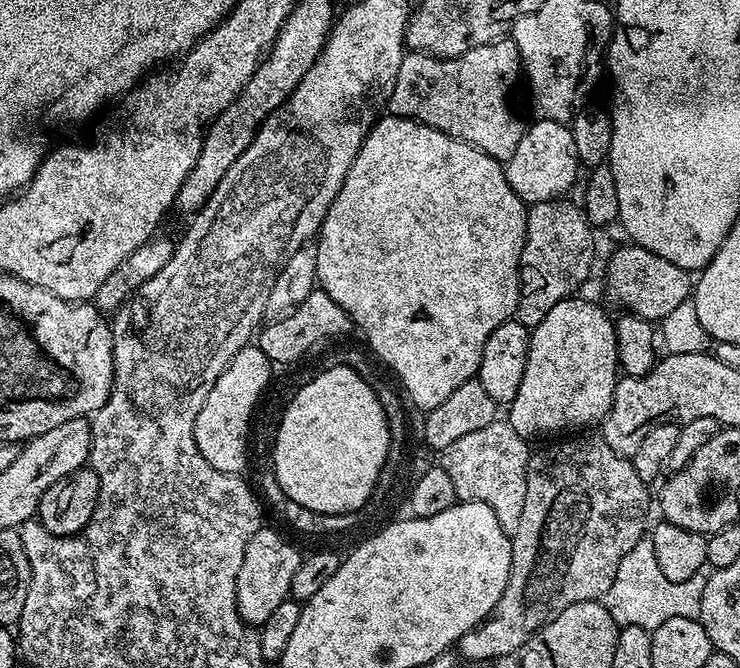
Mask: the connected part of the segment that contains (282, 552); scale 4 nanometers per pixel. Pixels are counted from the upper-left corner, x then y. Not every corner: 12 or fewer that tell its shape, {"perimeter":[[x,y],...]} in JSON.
{"perimeter":[[274,529],[250,538],[236,605],[262,626],[282,601],[302,552]]}

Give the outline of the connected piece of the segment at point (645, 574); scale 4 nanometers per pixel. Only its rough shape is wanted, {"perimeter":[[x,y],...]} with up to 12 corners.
{"perimeter":[[651,539],[622,558],[602,602],[620,628],[697,618],[708,576],[670,582]]}

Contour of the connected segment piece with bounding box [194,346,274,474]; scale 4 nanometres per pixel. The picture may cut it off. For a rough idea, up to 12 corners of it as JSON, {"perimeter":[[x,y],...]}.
{"perimeter":[[234,354],[194,422],[214,470],[248,464],[248,423],[274,365]]}

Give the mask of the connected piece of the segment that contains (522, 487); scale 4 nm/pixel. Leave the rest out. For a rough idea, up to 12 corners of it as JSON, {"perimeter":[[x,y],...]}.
{"perimeter":[[498,418],[439,453],[457,501],[502,530],[526,506],[529,441]]}

